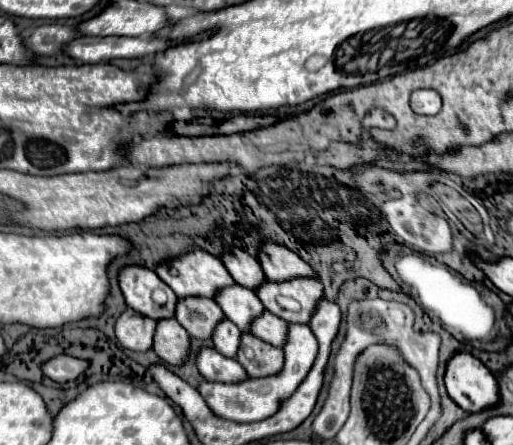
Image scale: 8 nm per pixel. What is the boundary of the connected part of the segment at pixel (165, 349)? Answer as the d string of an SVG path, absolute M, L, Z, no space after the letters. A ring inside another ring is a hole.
M175 318L157 322L153 350L167 366L183 366L189 356L189 348L189 334Z

